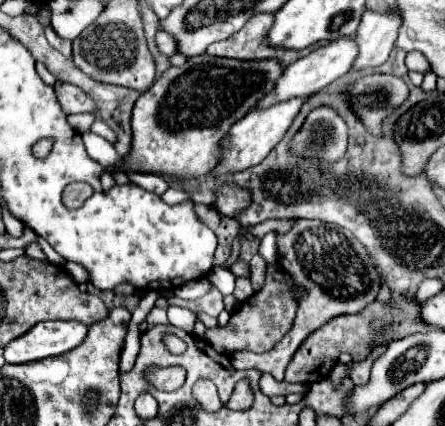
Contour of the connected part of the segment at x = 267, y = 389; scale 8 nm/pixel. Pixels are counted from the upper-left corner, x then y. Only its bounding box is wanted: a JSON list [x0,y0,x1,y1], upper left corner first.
[259,374,306,396]

